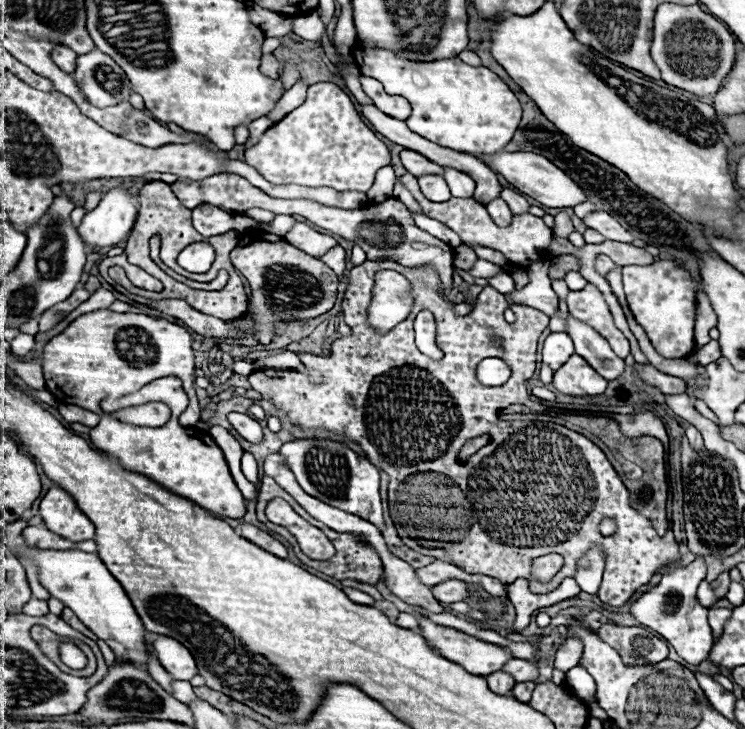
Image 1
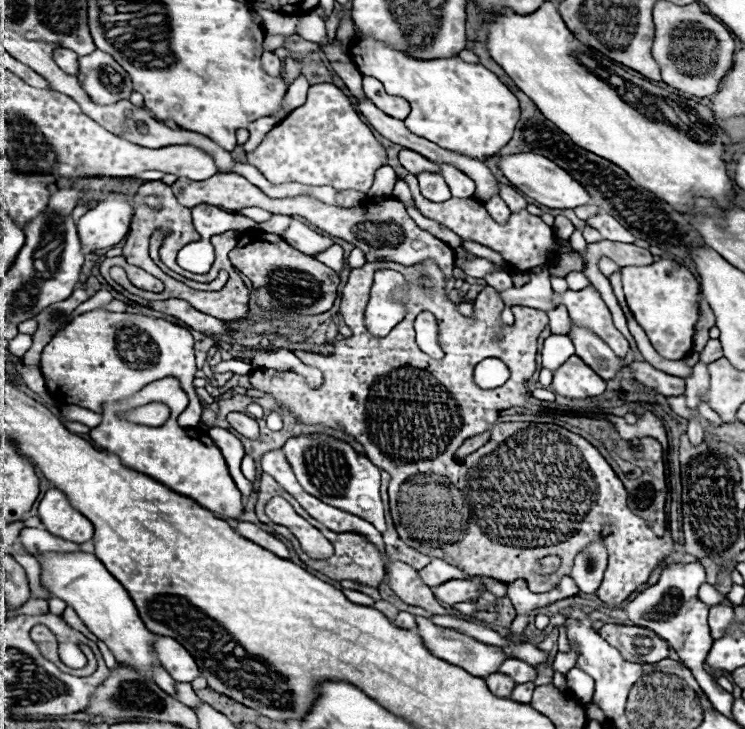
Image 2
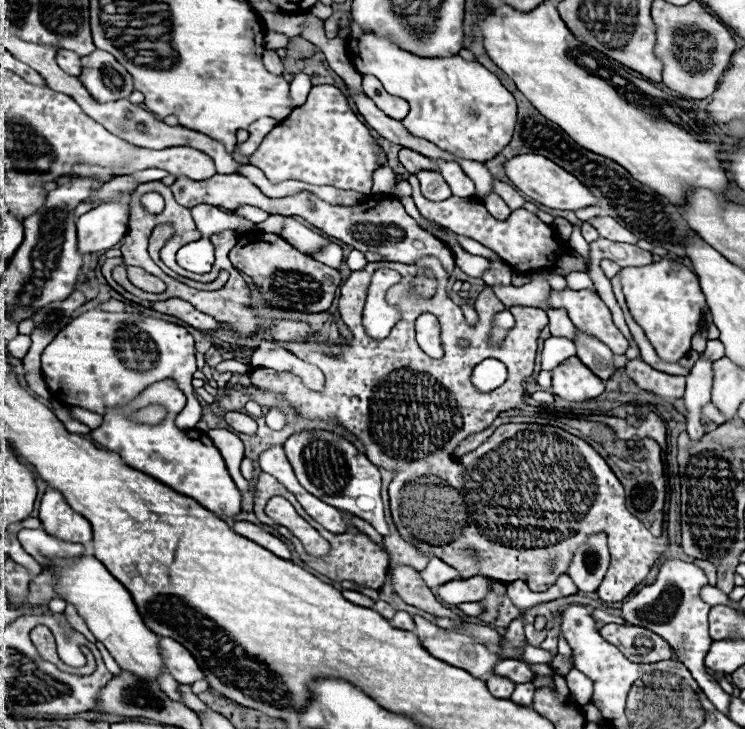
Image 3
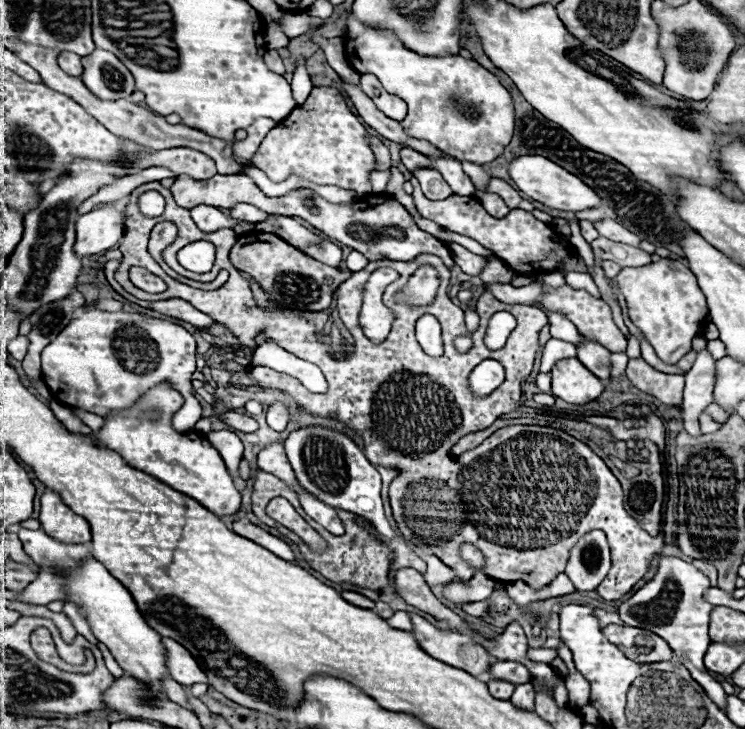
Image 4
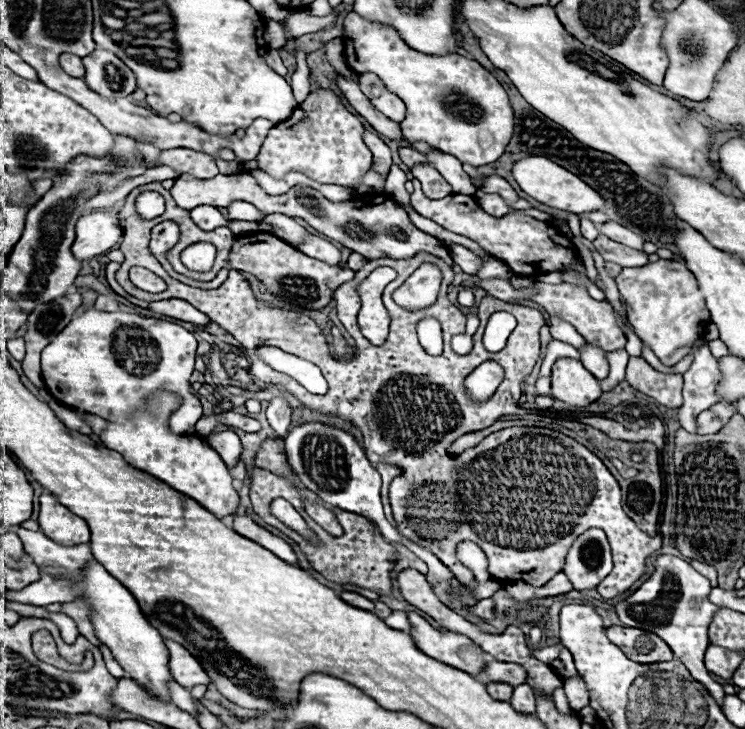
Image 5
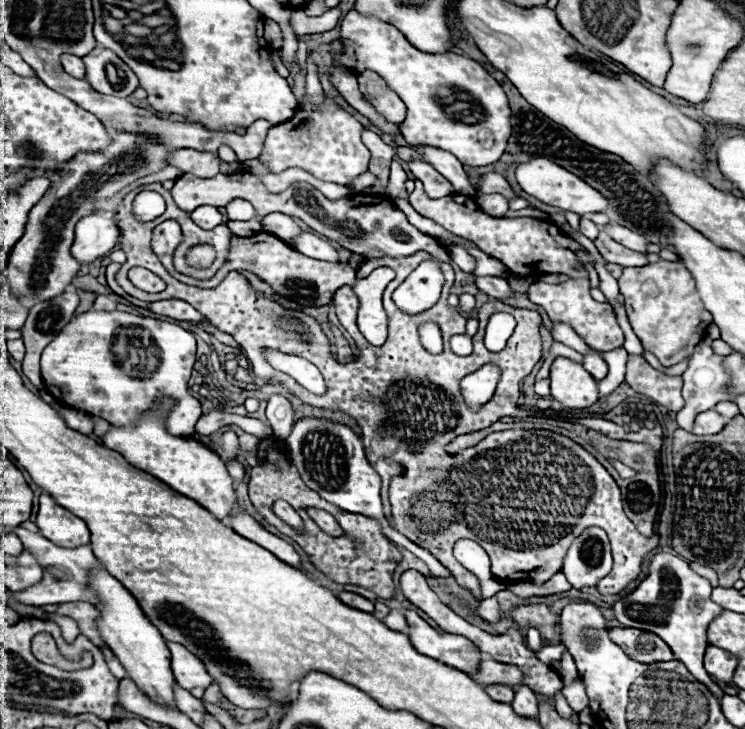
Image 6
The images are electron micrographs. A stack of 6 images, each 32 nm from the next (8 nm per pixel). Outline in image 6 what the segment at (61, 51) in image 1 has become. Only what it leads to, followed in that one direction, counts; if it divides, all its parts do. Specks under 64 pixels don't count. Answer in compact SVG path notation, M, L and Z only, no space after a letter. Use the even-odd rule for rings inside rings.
M64 54L60 60L62 60L62 68L64 68L64 70L66 70L70 76L84 78L86 70L84 70L82 58L78 58L78 56L72 56L72 54Z

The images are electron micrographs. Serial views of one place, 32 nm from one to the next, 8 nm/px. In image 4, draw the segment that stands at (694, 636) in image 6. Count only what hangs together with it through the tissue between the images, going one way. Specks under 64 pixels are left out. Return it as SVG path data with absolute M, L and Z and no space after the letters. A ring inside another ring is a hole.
M662 556L654 580L644 584L632 598L622 602L618 606L618 612L626 626L646 628L658 634L660 638L664 638L674 650L676 658L690 670L692 678L704 688L708 698L724 712L728 694L722 690L720 682L716 682L704 668L704 654L710 646L708 620L710 620L710 610L714 608L702 598L708 586L710 586L708 578L698 568L694 568L694 564L688 564L674 556Z

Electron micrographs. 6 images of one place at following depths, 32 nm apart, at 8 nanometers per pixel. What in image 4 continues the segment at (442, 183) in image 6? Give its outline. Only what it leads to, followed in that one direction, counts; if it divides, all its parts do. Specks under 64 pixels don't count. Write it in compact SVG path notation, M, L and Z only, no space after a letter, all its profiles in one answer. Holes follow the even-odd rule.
M418 168L418 170L414 170L414 176L420 180L422 192L430 200L442 200L452 194L452 190L444 182L444 178L432 168Z

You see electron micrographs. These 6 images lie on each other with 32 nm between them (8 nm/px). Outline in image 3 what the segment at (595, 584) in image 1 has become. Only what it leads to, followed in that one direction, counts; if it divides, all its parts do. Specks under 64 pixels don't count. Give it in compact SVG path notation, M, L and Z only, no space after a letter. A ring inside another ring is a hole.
M606 534L590 536L584 546L574 552L572 564L568 568L568 576L572 576L574 584L580 592L596 592L610 564L610 554L606 546Z

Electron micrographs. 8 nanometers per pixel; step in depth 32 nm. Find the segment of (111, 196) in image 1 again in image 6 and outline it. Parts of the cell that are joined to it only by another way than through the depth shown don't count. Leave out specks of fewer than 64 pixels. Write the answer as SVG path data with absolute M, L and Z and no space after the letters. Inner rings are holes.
M102 212L84 216L76 224L76 240L72 244L72 256L78 262L94 262L100 256L106 256L120 238L114 218L106 218Z

